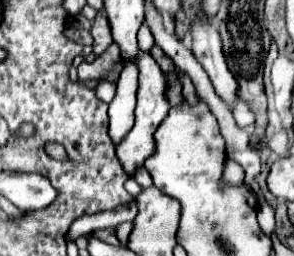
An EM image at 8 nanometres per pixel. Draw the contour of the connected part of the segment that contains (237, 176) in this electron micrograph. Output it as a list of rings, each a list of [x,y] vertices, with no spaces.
[[[229,159],[229,161],[227,161],[227,167],[225,167],[225,171],[223,171],[223,181],[225,181],[225,183],[231,183],[231,185],[241,185],[243,179],[245,179],[243,167],[241,167],[239,163],[235,163],[235,161]]]

